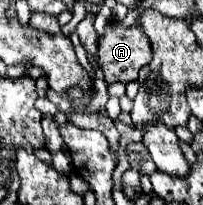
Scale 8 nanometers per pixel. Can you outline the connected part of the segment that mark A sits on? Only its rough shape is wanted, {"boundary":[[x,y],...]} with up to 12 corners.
{"boundary":[[110,19],[98,45],[108,83],[130,83],[150,63],[142,27]]}

